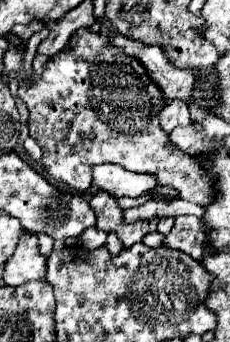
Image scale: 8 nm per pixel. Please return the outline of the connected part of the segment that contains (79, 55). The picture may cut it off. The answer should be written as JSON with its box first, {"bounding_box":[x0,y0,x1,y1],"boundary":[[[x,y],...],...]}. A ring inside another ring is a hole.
{"bounding_box":[20,28,212,206],"boundary":[[[90,28],[76,30],[68,46],[44,64],[42,76],[30,88],[20,88],[20,98],[30,110],[28,128],[30,136],[42,148],[42,164],[46,168],[46,174],[68,190],[80,194],[88,190],[92,186],[92,166],[118,164],[132,172],[154,174],[160,186],[174,186],[178,194],[188,202],[204,206],[212,200],[212,178],[204,176],[194,162],[140,162],[140,154],[152,158],[170,150],[170,142],[166,140],[168,134],[162,132],[158,120],[158,114],[166,102],[162,98],[162,90],[146,74],[142,62],[136,62],[136,58],[130,58],[120,50],[114,50],[110,46],[110,38],[104,34],[92,32]]]}

